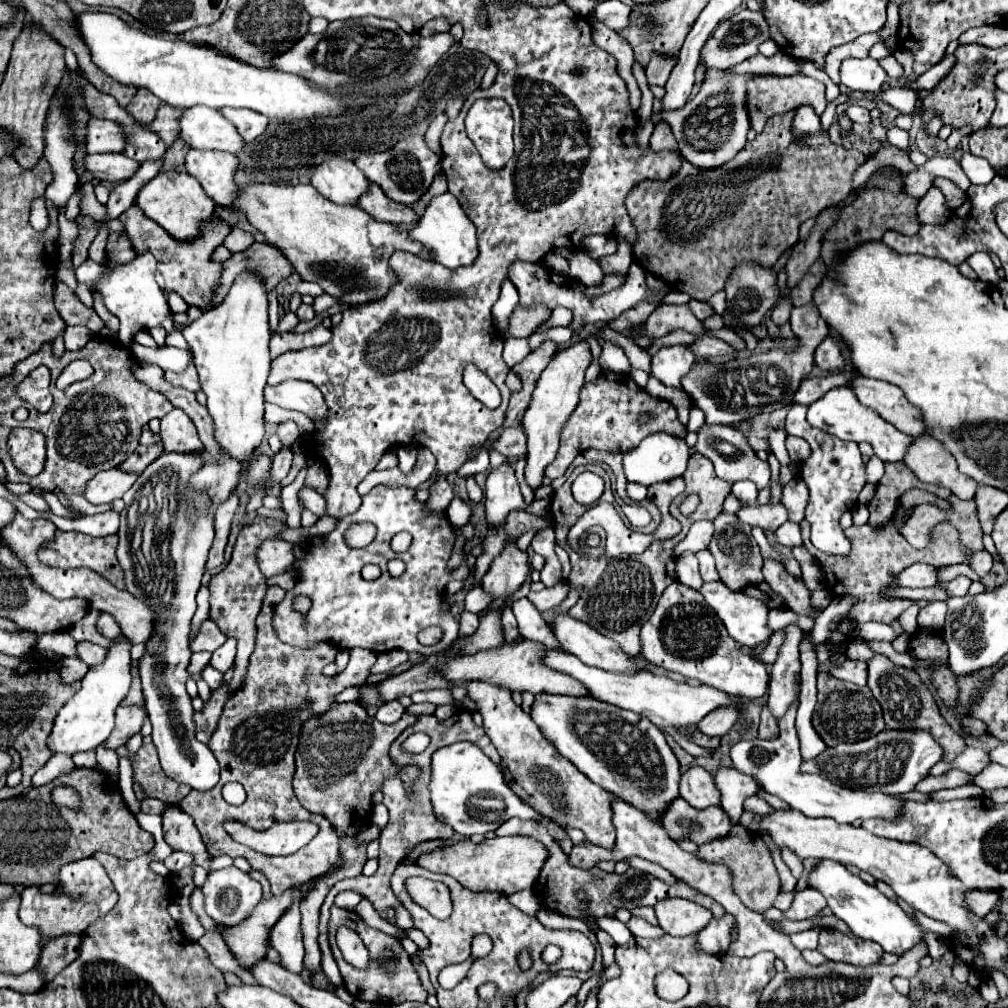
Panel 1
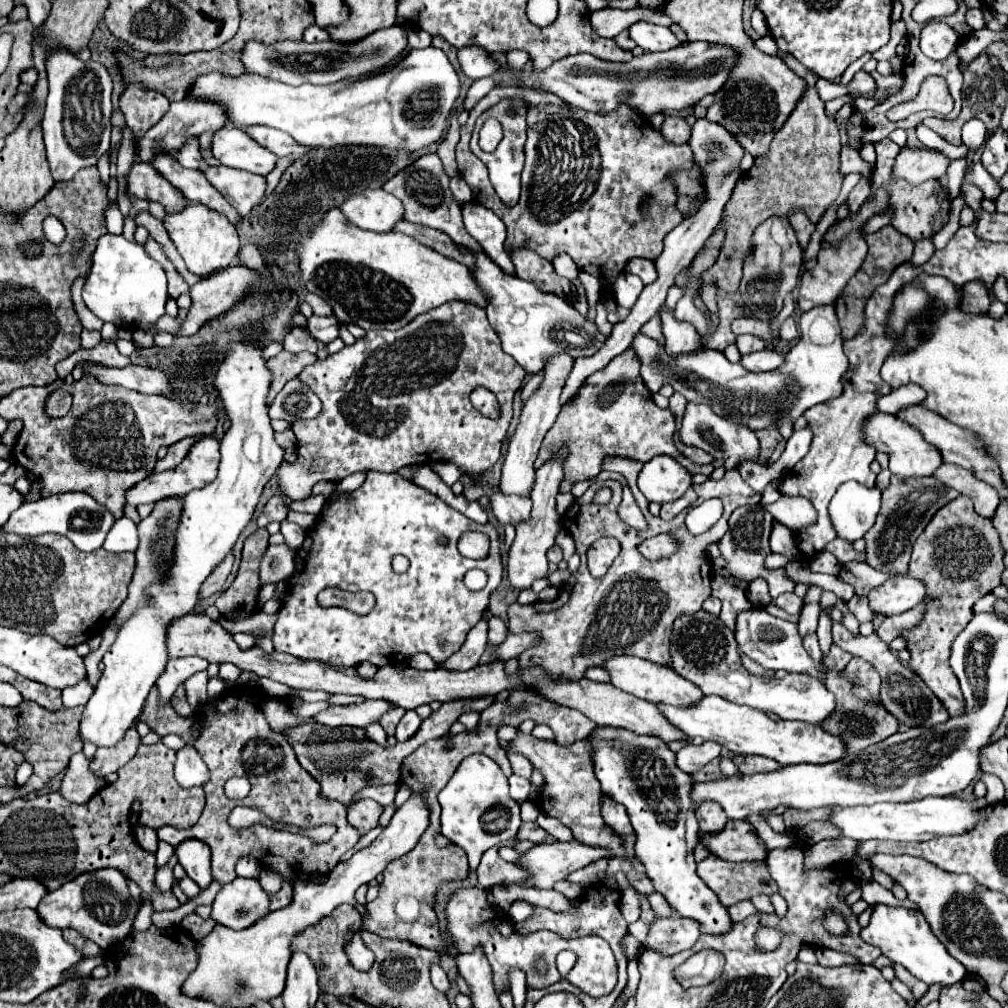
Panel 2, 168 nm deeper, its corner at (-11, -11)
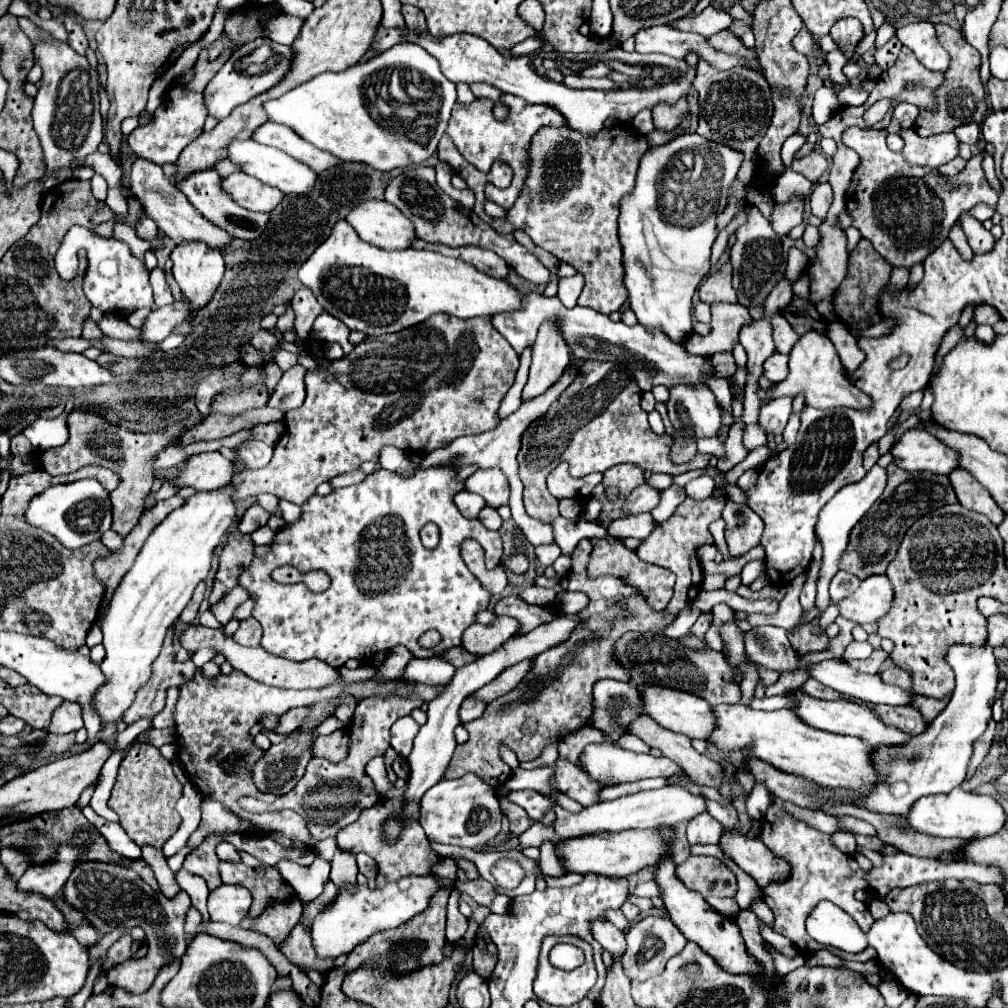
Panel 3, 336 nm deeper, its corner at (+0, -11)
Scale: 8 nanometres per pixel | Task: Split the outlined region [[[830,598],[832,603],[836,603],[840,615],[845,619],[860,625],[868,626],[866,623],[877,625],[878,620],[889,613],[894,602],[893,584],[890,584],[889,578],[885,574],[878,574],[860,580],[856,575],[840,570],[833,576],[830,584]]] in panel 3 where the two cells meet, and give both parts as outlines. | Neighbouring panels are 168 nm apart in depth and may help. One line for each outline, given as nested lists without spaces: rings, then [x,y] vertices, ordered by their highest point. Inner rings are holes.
[[[840,570],[833,576],[830,584],[830,598],[832,603],[838,603],[845,597],[852,595],[861,585],[861,580],[847,571]]]
[[[878,574],[861,580],[861,585],[852,595],[838,603],[840,615],[860,625],[877,625],[878,620],[889,613],[894,602],[893,584],[885,574]]]

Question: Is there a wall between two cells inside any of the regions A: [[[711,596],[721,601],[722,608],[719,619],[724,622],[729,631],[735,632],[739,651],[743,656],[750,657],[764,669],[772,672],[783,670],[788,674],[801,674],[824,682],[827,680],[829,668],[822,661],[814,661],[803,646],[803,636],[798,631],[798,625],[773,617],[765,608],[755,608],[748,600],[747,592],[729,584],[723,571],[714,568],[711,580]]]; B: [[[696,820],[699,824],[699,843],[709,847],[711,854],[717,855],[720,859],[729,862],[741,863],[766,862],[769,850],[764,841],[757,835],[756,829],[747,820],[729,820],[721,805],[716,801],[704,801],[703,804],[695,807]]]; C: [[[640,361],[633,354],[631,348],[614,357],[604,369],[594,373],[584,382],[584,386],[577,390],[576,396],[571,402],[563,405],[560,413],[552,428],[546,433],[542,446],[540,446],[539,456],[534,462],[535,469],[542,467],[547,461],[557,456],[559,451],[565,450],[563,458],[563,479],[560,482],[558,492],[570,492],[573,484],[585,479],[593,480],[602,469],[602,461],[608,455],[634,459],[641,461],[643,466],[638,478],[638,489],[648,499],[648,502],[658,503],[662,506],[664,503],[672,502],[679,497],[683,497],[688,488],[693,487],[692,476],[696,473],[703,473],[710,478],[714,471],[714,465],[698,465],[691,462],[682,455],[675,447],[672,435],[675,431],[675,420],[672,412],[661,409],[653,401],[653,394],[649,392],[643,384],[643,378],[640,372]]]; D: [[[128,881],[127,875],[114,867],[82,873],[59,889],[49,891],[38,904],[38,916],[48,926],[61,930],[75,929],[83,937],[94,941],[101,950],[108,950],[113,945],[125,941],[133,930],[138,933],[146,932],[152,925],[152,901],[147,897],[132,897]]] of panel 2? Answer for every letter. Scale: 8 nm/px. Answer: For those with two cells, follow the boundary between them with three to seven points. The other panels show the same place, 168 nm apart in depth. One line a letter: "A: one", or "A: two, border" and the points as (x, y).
A: two, border (754, 608), (744, 610), (736, 618), (735, 631)
B: two, border (728, 819), (717, 832), (713, 834), (700, 834)
C: two, border (643, 464), (654, 456), (666, 455), (676, 460), (692, 475)
D: two, border (144, 897), (132, 923), (133, 929)

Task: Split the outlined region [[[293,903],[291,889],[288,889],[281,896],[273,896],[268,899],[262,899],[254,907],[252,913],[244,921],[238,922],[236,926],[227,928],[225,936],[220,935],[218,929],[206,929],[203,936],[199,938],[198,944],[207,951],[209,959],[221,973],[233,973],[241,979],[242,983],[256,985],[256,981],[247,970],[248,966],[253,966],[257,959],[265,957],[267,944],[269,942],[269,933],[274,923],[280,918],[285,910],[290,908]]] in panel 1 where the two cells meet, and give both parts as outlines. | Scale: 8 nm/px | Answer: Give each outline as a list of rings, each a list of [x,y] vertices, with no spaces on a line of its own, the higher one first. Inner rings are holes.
[[[288,889],[281,896],[262,899],[248,918],[227,928],[225,942],[243,969],[265,957],[272,926],[292,903]]]
[[[206,929],[203,936],[199,938],[198,944],[207,951],[209,959],[218,970],[221,970],[221,973],[236,974],[242,983],[256,985],[256,981],[254,981],[250,972],[237,963],[237,959],[225,942],[225,936],[220,935],[218,929]]]

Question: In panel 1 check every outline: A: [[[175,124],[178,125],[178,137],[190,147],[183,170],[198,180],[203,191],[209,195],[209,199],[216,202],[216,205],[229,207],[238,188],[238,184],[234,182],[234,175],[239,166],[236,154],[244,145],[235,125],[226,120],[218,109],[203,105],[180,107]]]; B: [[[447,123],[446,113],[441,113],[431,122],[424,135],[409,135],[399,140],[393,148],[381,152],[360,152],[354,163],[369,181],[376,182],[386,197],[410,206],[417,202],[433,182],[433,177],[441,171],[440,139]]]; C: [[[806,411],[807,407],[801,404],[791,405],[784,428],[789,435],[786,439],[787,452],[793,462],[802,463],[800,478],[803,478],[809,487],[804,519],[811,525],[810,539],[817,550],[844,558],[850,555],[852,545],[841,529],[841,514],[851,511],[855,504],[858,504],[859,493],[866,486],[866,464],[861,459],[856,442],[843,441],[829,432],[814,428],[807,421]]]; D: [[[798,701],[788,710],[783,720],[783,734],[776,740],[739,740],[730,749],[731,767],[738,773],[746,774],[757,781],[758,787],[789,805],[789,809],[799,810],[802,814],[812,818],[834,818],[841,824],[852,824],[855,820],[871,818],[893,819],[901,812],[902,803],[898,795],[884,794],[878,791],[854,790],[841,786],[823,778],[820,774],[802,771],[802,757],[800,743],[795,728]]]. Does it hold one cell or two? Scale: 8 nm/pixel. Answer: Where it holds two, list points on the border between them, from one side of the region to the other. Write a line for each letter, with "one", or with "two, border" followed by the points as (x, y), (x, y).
A: two, border (190, 148), (220, 149), (235, 155)
B: two, border (424, 135), (424, 143), (432, 151), (440, 155)
C: two, border (789, 435), (799, 435), (807, 442), (810, 453), (803, 463)
D: one

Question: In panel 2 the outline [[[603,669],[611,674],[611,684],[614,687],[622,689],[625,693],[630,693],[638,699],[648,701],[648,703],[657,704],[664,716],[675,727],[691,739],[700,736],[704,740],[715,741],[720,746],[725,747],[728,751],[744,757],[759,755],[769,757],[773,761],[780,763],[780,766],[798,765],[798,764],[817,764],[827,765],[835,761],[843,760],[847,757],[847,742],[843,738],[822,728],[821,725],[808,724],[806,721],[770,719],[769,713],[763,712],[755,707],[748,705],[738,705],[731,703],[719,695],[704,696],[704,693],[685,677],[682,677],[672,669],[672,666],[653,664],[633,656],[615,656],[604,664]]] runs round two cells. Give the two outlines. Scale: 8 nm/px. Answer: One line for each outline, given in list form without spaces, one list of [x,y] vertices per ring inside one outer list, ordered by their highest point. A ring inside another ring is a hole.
[[[615,656],[604,664],[603,669],[611,674],[611,684],[630,693],[638,699],[653,704],[671,705],[676,708],[688,708],[699,703],[704,693],[685,677],[682,677],[672,669],[672,666],[653,664],[633,656]]]
[[[708,695],[688,708],[657,704],[664,716],[691,739],[700,736],[715,741],[728,751],[744,757],[759,755],[769,757],[780,766],[798,764],[827,765],[847,757],[847,742],[843,738],[806,721],[770,719],[769,713],[748,705],[731,703],[719,695]]]

